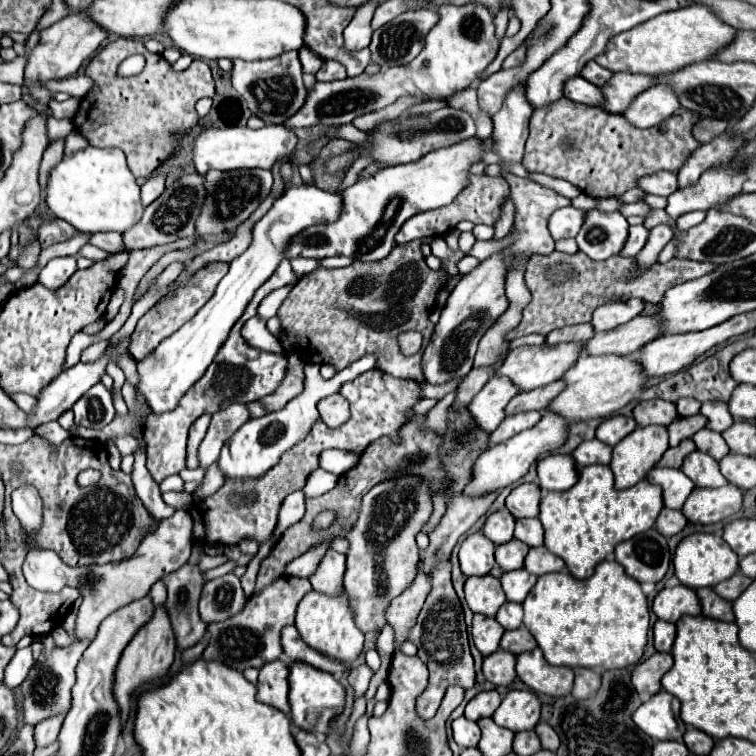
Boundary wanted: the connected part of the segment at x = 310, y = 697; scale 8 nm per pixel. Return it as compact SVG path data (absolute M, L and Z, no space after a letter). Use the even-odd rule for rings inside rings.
M304 662L290 664L290 706L292 720L296 726L306 730L328 730L328 726L304 726L304 718L308 722L318 720L318 712L330 708L342 712L346 692L340 682L322 670L316 670Z

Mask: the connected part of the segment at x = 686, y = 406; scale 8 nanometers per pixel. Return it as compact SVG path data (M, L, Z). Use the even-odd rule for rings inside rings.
M680 398L676 402L676 408L678 408L680 416L692 416L692 414L698 414L700 402L696 398Z

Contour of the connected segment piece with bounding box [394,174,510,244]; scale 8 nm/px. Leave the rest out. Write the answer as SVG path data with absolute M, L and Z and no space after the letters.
M470 174L468 176L468 186L454 198L452 204L436 208L436 210L428 210L428 212L422 212L422 214L416 214L416 216L408 218L402 224L402 228L400 228L400 232L398 232L398 236L394 240L396 240L396 244L408 244L408 242L420 240L420 238L442 236L446 232L454 230L454 226L458 222L462 222L462 220L470 220L474 224L488 224L488 226L492 226L494 224L494 216L498 216L498 204L502 204L502 196L506 196L506 192L510 192L506 180Z

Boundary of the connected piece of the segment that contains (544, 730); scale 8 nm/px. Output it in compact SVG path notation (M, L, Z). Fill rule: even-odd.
M540 722L540 724L536 726L536 732L538 732L538 736L540 736L540 742L542 742L542 748L544 748L544 750L550 750L550 752L556 752L556 750L558 750L560 738L558 738L556 730L554 730L550 724Z

